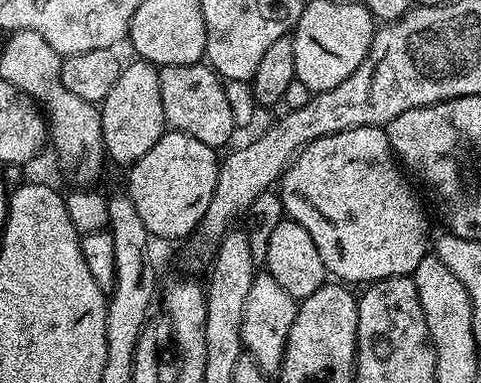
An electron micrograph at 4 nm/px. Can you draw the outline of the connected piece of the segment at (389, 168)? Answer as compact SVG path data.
M351 127L345 131L339 131L333 135L323 135L308 144L295 159L288 165L287 171L280 176L278 180L278 194L284 202L284 213L287 218L292 219L310 237L314 237L314 245L318 245L318 253L324 262L325 272L345 284L360 283L359 285L371 285L377 279L392 279L396 275L411 276L418 264L420 264L425 255L430 251L430 235L428 239L428 219L424 216L424 211L420 208L420 203L416 200L416 195L412 192L413 184L404 180L405 172L398 166L398 160L392 154L392 146L388 144L388 133L384 127Z

